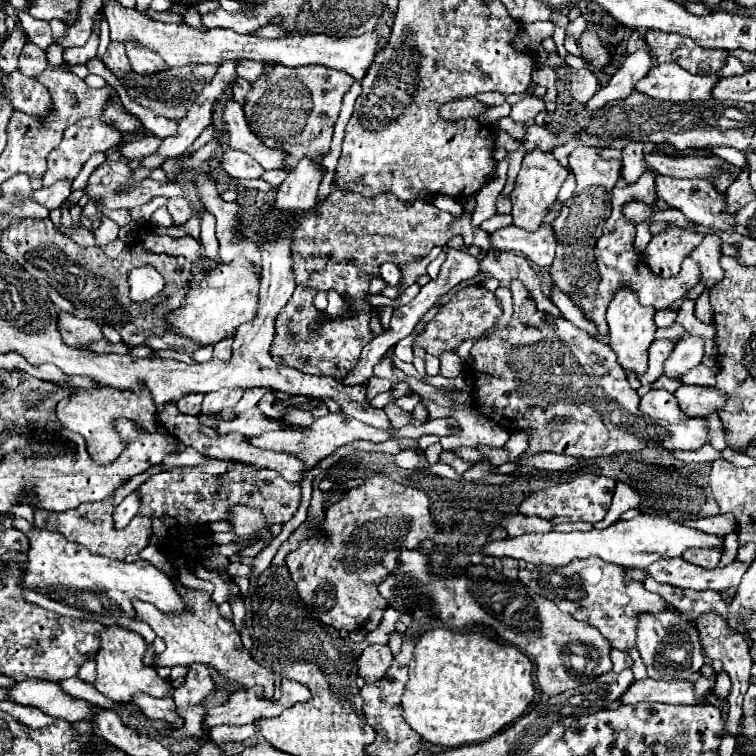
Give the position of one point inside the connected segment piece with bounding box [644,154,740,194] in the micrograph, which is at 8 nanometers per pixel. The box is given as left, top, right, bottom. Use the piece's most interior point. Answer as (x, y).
(719, 173)

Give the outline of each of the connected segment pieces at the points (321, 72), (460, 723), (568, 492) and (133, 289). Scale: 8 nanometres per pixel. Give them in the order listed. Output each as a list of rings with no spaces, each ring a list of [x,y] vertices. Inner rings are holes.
[[[268,64],[244,98],[246,122],[268,148],[282,148],[288,154],[284,160],[286,170],[294,170],[298,160],[306,154],[318,154],[322,158],[328,152],[342,96],[352,82],[354,78],[350,78],[350,74],[326,66],[286,68],[282,64]]]
[[[434,628],[420,636],[414,656],[408,664],[408,682],[402,694],[402,716],[414,732],[426,742],[456,748],[492,738],[506,724],[520,718],[536,694],[532,682],[532,660],[510,644],[496,644],[490,636],[480,632],[450,632]]]
[[[582,474],[582,476],[574,478],[568,484],[558,484],[554,488],[544,490],[544,492],[532,494],[528,500],[524,500],[518,506],[518,510],[522,514],[526,514],[526,516],[544,518],[544,520],[548,520],[552,524],[578,522],[578,520],[596,524],[606,516],[606,512],[610,508],[610,502],[612,502],[612,496],[614,496],[614,486],[616,486],[616,482],[612,478],[596,476],[596,474]]]
[[[142,266],[132,270],[128,274],[128,284],[132,300],[150,300],[164,288],[160,272],[156,272],[152,266]]]

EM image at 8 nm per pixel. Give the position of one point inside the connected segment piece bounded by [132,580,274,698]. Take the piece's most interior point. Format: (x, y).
(200, 634)

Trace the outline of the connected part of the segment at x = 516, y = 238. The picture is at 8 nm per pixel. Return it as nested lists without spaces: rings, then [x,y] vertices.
[[[544,222],[536,232],[526,232],[522,228],[508,226],[508,228],[496,230],[490,238],[498,250],[522,252],[536,266],[548,268],[554,260],[556,236],[554,236],[552,224]]]

